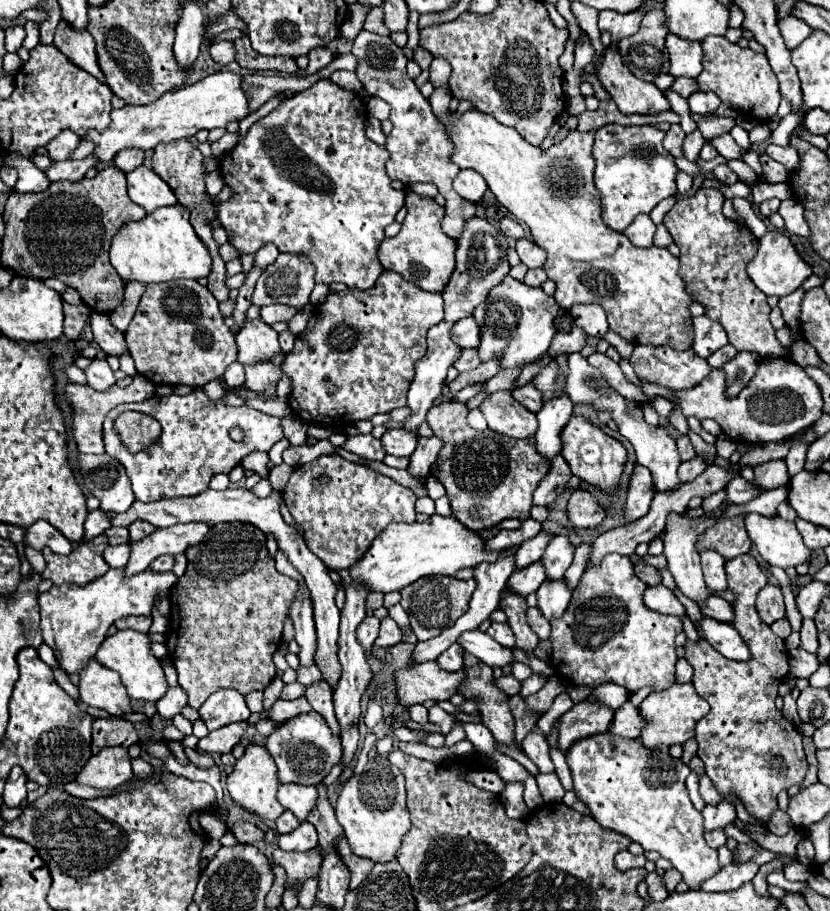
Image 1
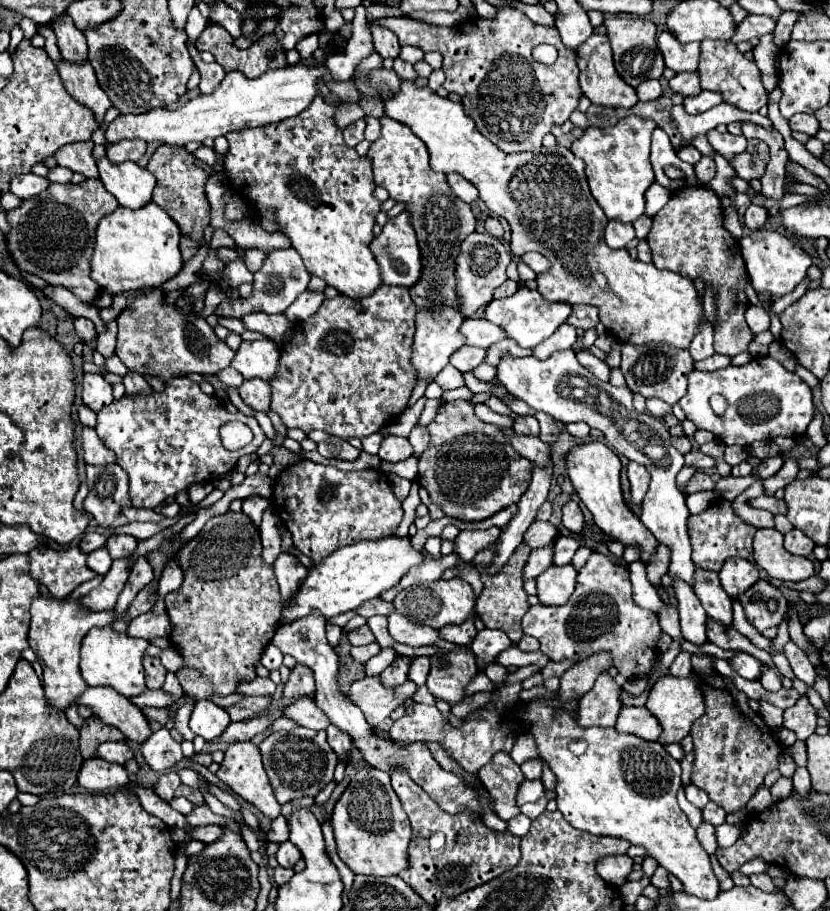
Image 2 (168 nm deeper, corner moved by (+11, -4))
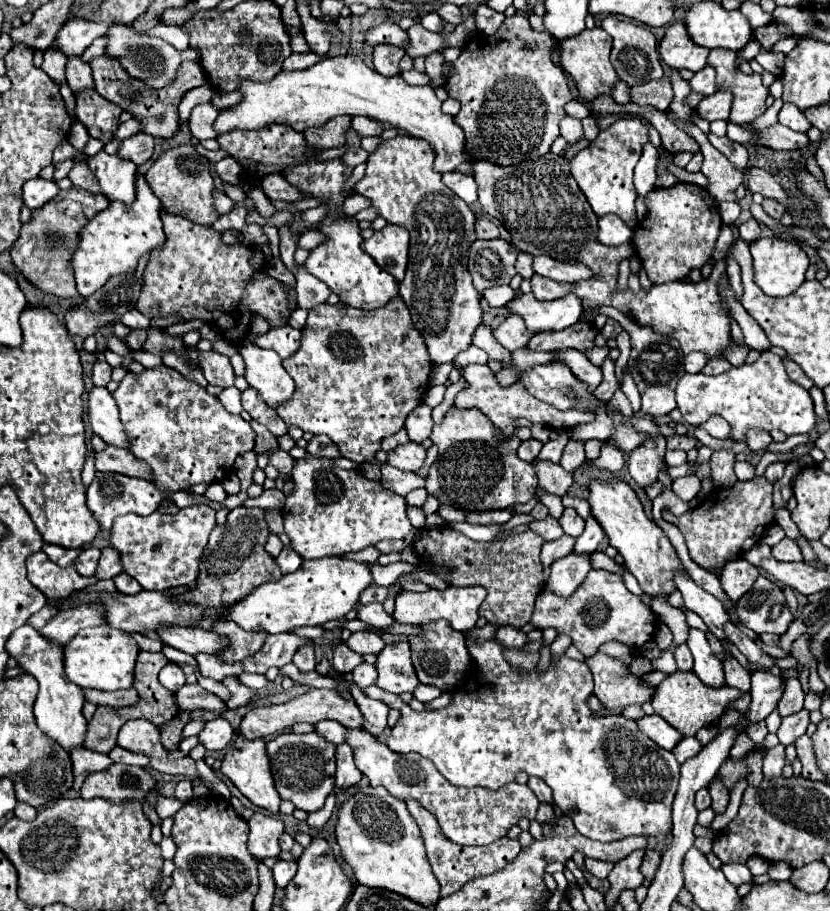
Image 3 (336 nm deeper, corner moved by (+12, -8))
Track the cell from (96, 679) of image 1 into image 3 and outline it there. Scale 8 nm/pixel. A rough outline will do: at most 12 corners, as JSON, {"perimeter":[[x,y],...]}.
{"perimeter":[[145,718],[127,720],[117,745],[149,756],[163,774],[199,778],[193,758],[167,760],[159,728]]}

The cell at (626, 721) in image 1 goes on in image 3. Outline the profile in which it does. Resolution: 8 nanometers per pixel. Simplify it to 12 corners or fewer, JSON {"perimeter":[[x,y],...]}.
{"perimeter":[[657,714],[637,720],[655,744],[673,750],[683,738]]}

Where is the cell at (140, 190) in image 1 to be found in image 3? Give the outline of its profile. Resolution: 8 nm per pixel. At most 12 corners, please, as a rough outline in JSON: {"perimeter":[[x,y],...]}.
{"perimeter":[[97,152],[89,170],[109,200],[135,198],[137,166]]}

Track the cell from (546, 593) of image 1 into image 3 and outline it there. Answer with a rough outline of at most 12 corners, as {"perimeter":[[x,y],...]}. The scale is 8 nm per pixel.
{"perimeter":[[591,554],[551,564],[547,588],[571,596],[591,570]]}

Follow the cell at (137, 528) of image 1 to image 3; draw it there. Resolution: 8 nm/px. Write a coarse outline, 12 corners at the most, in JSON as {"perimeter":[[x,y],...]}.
{"perimeter":[[103,548],[95,576],[115,578],[123,568],[113,548]]}

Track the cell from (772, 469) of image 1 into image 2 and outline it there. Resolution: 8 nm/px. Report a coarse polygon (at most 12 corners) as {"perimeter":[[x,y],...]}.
{"perimeter":[[782,456],[764,458],[756,466],[760,480],[774,476],[784,464]]}

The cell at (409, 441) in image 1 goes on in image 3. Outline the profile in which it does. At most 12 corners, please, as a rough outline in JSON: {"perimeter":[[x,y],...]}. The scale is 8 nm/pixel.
{"perimeter":[[417,442],[389,452],[389,464],[407,472],[421,470],[427,450]]}

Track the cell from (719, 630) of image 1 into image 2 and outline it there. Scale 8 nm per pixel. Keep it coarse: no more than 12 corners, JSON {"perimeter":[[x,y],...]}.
{"perimeter":[[736,652],[728,664],[742,678],[760,678],[760,660]]}

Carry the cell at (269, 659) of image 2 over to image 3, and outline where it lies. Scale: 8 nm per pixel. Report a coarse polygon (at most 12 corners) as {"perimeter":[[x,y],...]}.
{"perimeter":[[239,674],[241,684],[261,690],[269,684],[263,674]]}

